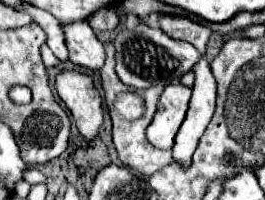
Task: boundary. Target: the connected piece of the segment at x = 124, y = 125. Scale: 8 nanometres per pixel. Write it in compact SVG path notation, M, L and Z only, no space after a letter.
M150 86L146 90L138 90L140 96L144 96L146 100L146 112L142 118L134 120L134 122L126 122L120 120L114 110L110 110L114 128L112 128L112 138L114 138L114 146L118 150L118 158L122 160L124 166L152 176L156 170L164 168L166 164L172 162L172 154L170 150L158 150L154 148L148 140L146 140L146 126L150 124L154 112L156 112L156 104L158 98L162 94L162 86Z

